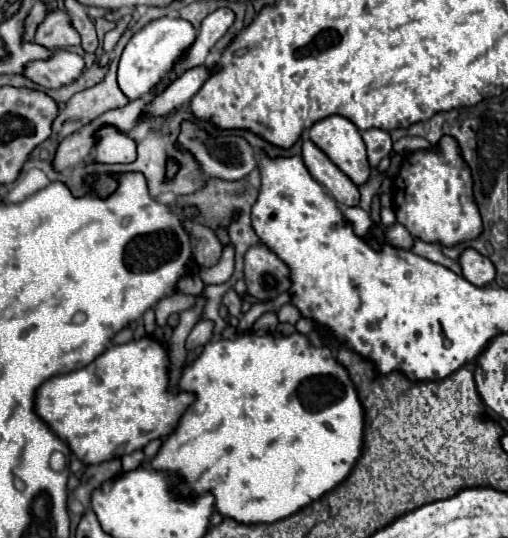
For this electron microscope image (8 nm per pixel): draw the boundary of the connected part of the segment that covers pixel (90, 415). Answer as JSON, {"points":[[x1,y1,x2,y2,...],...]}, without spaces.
{"points":[[151,336,124,345,112,345,88,367,56,375,40,385,36,413,52,431,68,441,72,453,86,465,122,457,144,449,152,439,168,437,194,393,170,391,168,347]]}

